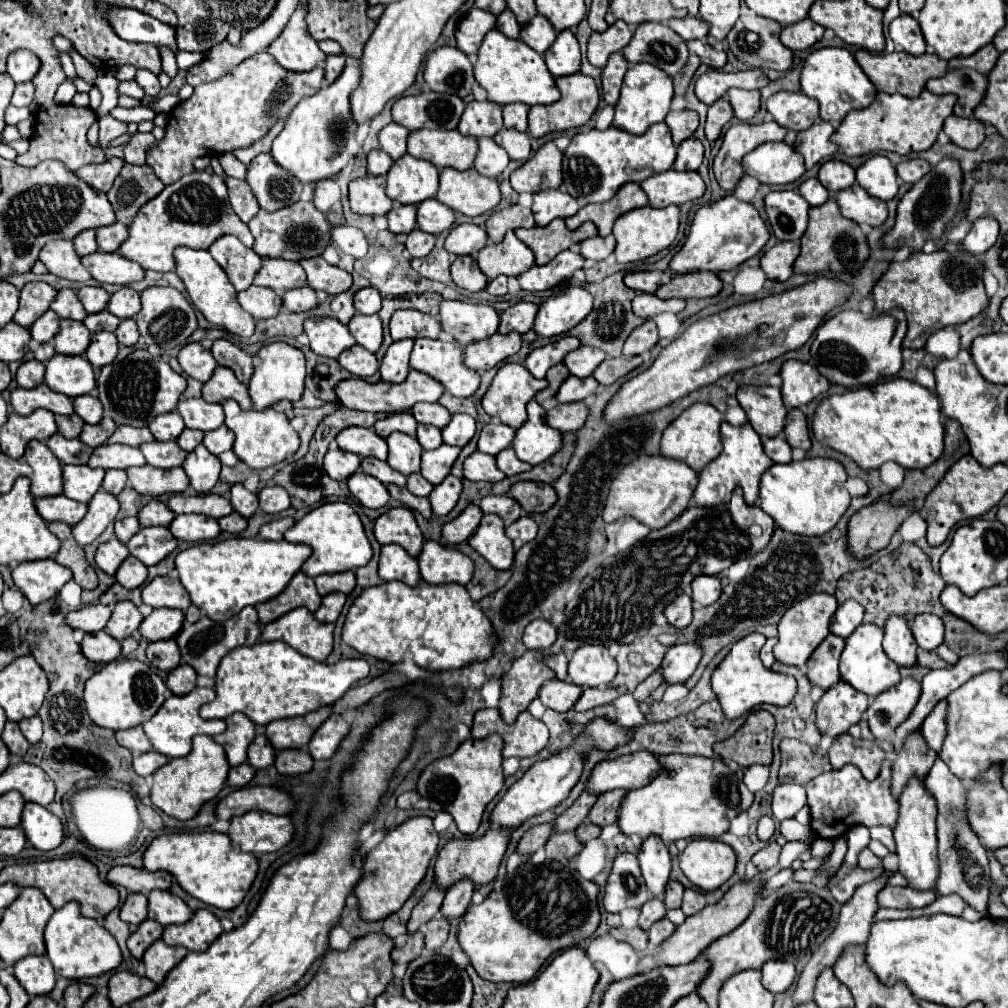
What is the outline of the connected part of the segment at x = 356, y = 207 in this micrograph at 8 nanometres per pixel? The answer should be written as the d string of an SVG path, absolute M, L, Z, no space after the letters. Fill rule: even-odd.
M367 174L349 184L349 202L355 214L387 214L393 206L393 200L385 194L385 176Z

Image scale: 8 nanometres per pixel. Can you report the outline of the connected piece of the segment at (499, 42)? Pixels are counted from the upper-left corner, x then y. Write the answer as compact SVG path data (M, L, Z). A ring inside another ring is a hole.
M491 30L483 38L477 56L479 58L475 64L475 80L487 90L487 100L501 106L511 102L535 106L535 104L553 104L559 100L555 78L549 74L543 56L533 48L529 48L523 40L511 40L501 32Z

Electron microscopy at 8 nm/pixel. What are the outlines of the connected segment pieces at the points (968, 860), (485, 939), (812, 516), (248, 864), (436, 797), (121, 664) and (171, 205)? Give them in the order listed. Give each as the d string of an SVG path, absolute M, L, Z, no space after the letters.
M941 758L935 760L933 768L929 770L925 778L925 788L937 802L937 840L939 840L939 882L937 892L939 894L959 894L965 904L973 906L975 910L983 912L987 910L987 894L989 894L989 860L987 850L981 848L981 840L977 840L977 834L973 828L969 828L969 820L965 820L965 804L967 804L967 788L945 764L941 764Z
M527 862L507 876L503 884L493 890L479 906L469 908L469 914L463 916L459 924L459 944L481 978L489 982L529 982L549 956L563 948L577 946L597 930L601 920L597 894L599 886L591 880L585 880L579 872L573 872L573 868L567 864L547 862L533 866Z
M805 458L801 462L773 464L761 476L761 490L757 504L775 520L775 524L791 534L823 536L837 524L849 508L851 496L845 488L847 472L831 458Z
M177 832L153 838L153 842L143 854L143 868L167 870L179 882L179 886L193 898L221 910L233 910L245 898L257 874L257 858L253 854L233 848L227 834Z
M491 734L481 740L469 738L461 742L453 754L437 758L429 766L425 766L417 780L417 792L423 798L431 800L431 810L447 810L455 818L457 828L463 834L475 834L481 824L485 806L501 792L505 782L505 774L501 768L501 750L503 738L499 734Z
M113 660L101 666L87 682L85 682L85 706L91 720L97 726L111 730L125 730L133 726L141 726L149 720L159 706L165 702L165 682L159 678L157 670L141 660Z
M193 172L183 176L181 180L163 188L153 200L145 202L143 208L137 212L133 222L129 224L129 238L121 244L119 252L141 264L145 270L169 272L175 268L173 248L175 246L189 246L195 250L207 250L213 240L223 234L237 236L245 246L253 246L253 234L249 228L237 218L235 212L219 212L225 210L229 202L225 182L207 172Z

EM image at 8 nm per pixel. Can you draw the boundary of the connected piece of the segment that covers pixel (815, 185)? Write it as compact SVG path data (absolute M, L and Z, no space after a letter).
M807 178L807 180L799 186L799 194L801 194L811 206L821 206L821 204L825 204L827 198L829 198L827 188L823 188L817 178Z

